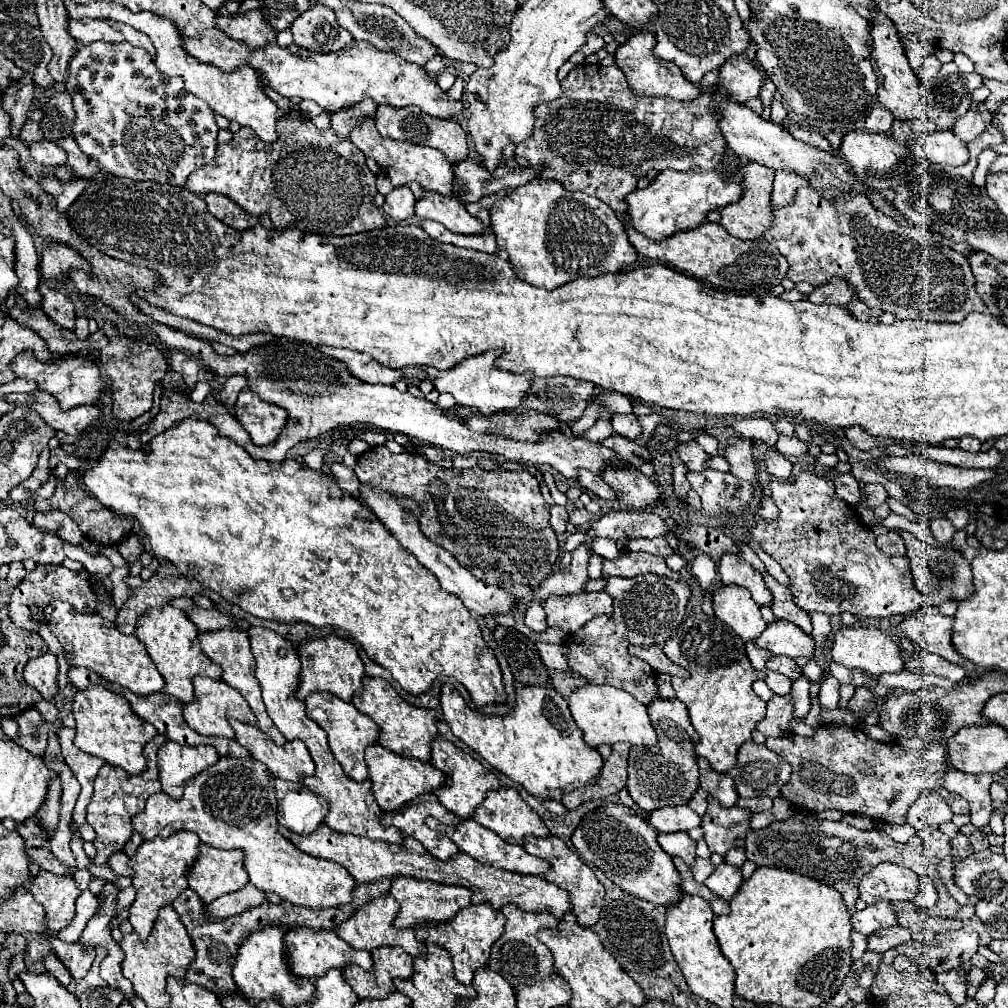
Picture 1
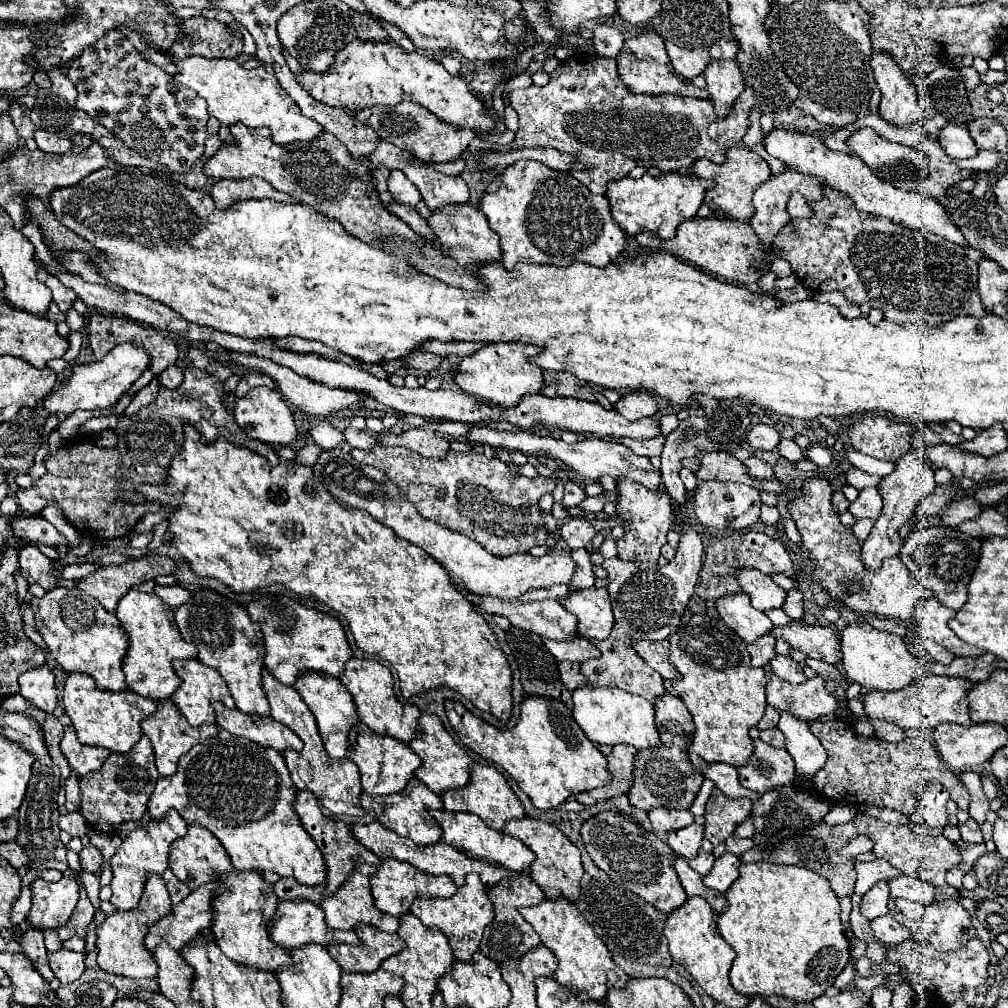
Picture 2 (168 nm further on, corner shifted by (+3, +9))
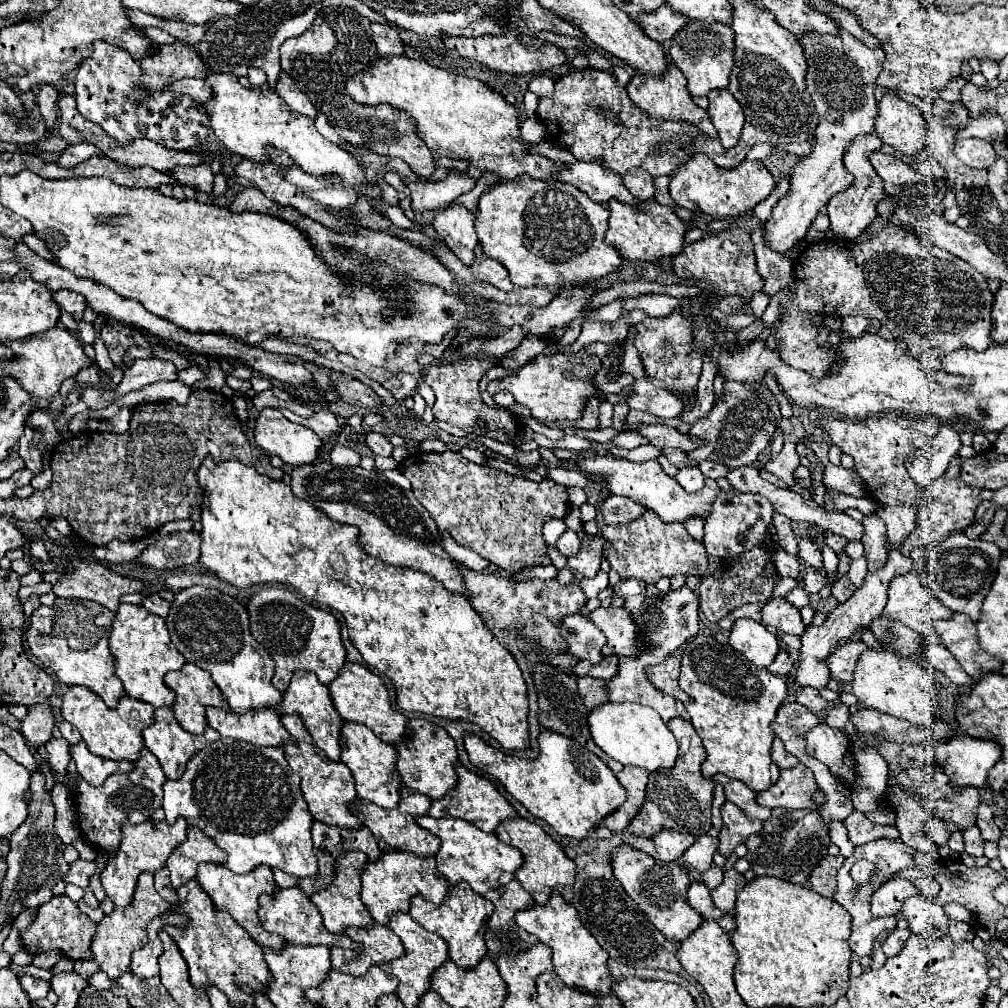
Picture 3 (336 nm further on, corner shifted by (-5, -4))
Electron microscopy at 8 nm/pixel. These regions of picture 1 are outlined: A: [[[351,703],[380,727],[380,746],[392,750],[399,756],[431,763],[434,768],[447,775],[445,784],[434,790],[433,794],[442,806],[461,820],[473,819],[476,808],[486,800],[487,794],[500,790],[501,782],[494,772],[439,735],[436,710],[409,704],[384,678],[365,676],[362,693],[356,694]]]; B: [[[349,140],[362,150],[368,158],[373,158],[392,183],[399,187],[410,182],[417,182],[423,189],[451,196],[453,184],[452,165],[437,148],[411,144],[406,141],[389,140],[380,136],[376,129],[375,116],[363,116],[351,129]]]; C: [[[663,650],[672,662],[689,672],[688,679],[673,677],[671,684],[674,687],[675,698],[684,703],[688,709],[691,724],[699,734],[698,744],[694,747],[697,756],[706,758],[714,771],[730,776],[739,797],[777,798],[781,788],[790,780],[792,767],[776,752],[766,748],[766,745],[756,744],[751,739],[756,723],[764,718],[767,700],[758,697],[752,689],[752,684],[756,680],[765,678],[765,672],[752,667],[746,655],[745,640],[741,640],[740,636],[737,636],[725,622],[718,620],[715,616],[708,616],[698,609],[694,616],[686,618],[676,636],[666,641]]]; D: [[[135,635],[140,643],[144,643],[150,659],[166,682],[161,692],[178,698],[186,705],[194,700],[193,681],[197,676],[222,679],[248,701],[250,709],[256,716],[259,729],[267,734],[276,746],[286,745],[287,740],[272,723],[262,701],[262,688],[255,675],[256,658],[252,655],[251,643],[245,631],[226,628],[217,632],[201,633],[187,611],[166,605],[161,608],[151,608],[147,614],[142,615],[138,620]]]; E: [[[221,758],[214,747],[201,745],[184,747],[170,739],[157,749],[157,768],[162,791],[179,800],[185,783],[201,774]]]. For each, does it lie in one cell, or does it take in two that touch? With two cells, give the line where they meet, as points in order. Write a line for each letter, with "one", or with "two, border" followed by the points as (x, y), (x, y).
A: two, border (439, 735), (430, 743), (431, 762)
B: one
C: two, border (750, 738), (737, 750), (735, 764), (724, 773)
D: two, border (200, 632), (198, 636), (200, 646), (221, 668), (221, 678)
E: one

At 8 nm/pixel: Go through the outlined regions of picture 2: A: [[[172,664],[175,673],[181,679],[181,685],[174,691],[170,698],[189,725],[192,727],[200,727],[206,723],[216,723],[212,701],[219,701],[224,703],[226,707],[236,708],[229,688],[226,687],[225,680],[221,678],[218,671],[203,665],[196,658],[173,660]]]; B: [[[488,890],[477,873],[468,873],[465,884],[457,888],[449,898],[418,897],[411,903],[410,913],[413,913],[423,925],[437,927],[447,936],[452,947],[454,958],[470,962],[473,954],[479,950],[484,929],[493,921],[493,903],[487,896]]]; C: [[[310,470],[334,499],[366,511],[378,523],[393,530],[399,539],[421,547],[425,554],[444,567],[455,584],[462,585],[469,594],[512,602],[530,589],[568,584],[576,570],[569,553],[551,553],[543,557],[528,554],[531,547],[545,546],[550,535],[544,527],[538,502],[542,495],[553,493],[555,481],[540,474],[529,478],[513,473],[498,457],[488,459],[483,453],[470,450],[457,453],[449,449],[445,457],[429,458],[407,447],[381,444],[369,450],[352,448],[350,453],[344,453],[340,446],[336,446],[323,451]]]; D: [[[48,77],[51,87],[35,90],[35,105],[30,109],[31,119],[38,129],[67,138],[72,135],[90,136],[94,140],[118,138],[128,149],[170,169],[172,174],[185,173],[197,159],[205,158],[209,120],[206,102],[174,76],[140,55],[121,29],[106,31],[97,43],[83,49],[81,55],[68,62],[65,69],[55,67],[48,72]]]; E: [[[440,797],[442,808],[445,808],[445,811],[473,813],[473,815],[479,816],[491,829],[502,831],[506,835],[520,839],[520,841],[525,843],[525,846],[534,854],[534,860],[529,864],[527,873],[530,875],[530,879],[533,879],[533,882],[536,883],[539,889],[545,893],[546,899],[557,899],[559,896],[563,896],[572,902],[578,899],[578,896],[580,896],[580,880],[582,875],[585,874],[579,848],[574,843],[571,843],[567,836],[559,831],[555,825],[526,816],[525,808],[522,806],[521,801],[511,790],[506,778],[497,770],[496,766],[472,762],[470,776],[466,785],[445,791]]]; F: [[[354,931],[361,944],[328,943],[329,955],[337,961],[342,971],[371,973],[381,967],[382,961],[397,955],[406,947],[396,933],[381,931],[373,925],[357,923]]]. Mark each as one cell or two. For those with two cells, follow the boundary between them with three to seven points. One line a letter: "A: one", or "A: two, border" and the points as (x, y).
A: one
B: one
C: two, border (351, 452), (357, 460), (382, 470), (425, 518), (465, 534), (490, 554), (527, 554)
D: two, border (65, 69), (65, 75), (77, 92), (74, 104), (117, 137)
E: two, border (526, 816), (511, 818), (501, 828), (502, 830)
F: one

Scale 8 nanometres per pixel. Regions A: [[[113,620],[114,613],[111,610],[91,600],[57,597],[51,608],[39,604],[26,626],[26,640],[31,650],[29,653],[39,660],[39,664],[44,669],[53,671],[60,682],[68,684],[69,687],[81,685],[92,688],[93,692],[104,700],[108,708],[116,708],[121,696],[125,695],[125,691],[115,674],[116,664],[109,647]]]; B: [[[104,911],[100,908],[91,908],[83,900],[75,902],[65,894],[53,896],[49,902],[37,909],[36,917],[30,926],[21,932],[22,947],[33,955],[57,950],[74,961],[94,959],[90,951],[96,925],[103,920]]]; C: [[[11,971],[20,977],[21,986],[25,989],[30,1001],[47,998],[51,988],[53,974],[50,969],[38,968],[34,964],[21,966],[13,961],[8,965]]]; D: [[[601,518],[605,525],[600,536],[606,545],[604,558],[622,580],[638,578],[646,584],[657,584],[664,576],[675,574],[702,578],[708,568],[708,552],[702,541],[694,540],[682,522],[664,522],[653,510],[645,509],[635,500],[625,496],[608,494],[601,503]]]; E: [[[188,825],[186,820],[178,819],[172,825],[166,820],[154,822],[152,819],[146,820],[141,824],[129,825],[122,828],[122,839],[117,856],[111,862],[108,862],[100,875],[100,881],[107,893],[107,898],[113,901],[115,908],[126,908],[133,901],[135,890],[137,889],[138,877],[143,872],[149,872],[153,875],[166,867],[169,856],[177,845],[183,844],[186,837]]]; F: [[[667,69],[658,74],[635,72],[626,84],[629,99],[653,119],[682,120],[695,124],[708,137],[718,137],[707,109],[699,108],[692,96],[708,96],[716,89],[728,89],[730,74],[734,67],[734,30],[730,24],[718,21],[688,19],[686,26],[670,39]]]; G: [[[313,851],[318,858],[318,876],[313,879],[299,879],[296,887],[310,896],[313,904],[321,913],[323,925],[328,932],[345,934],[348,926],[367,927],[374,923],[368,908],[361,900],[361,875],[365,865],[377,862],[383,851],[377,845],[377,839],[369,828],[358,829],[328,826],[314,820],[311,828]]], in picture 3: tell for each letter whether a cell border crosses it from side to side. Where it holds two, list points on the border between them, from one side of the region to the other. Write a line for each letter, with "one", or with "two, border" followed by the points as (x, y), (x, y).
A: one
B: two, border (78, 902), (76, 905), (96, 924)
C: two, border (19, 976), (21, 974), (30, 974), (34, 977), (42, 977), (50, 983)
D: two, border (646, 509), (626, 523), (605, 525)
E: one
F: two, border (669, 60), (684, 76), (686, 87), (692, 95)
G: two, border (370, 861), (362, 851), (352, 850), (343, 852), (336, 859), (330, 884), (310, 897)

